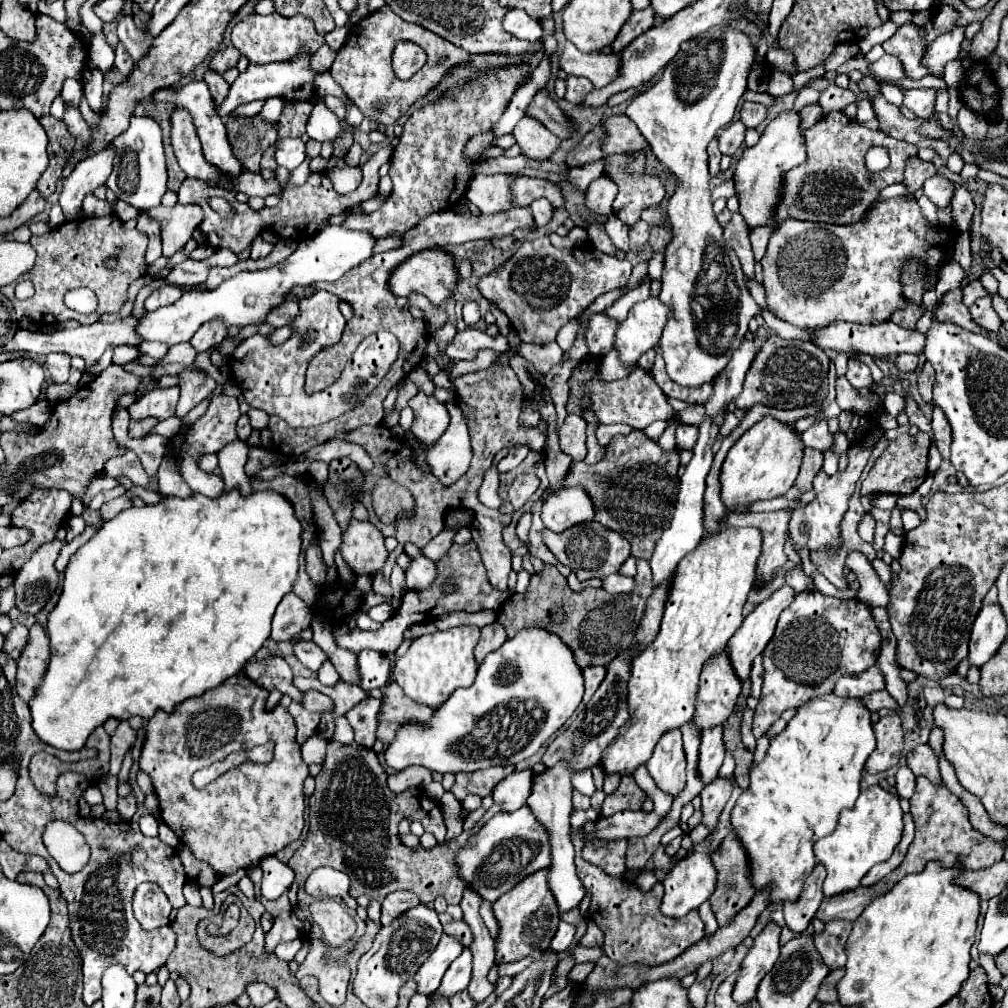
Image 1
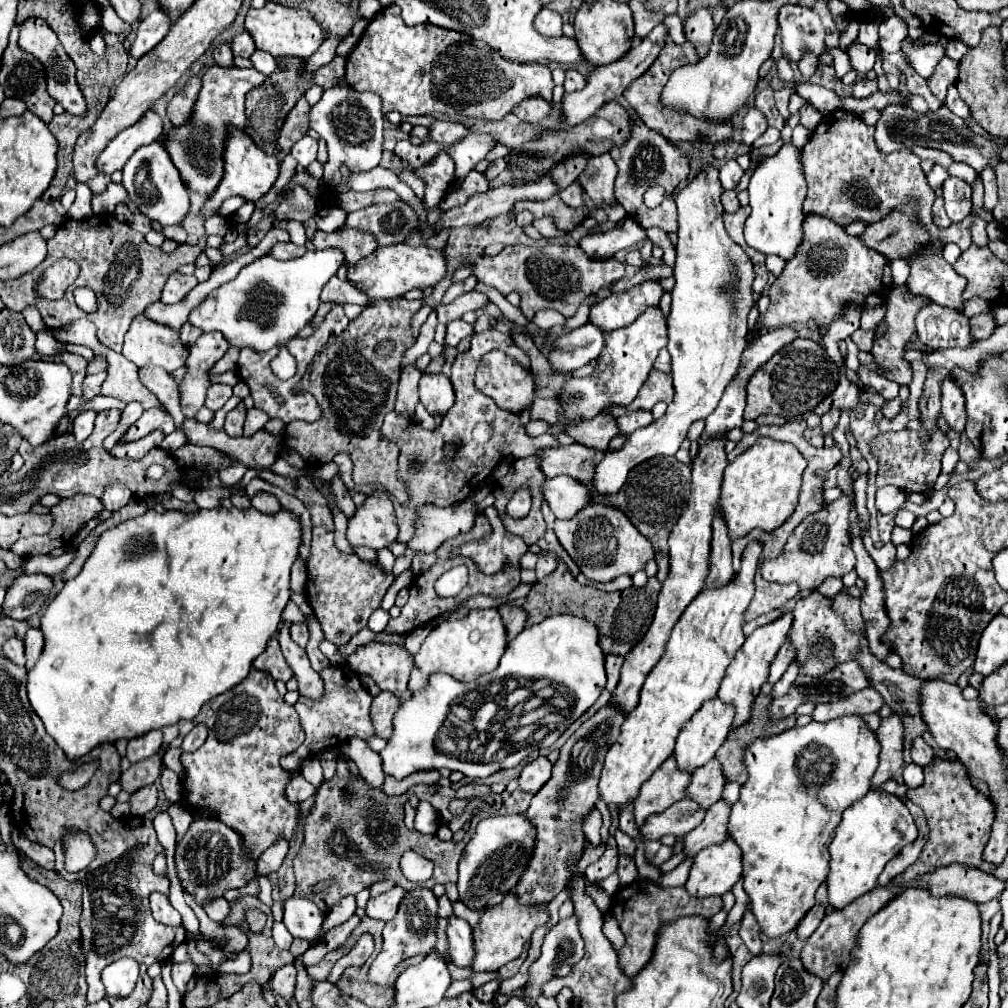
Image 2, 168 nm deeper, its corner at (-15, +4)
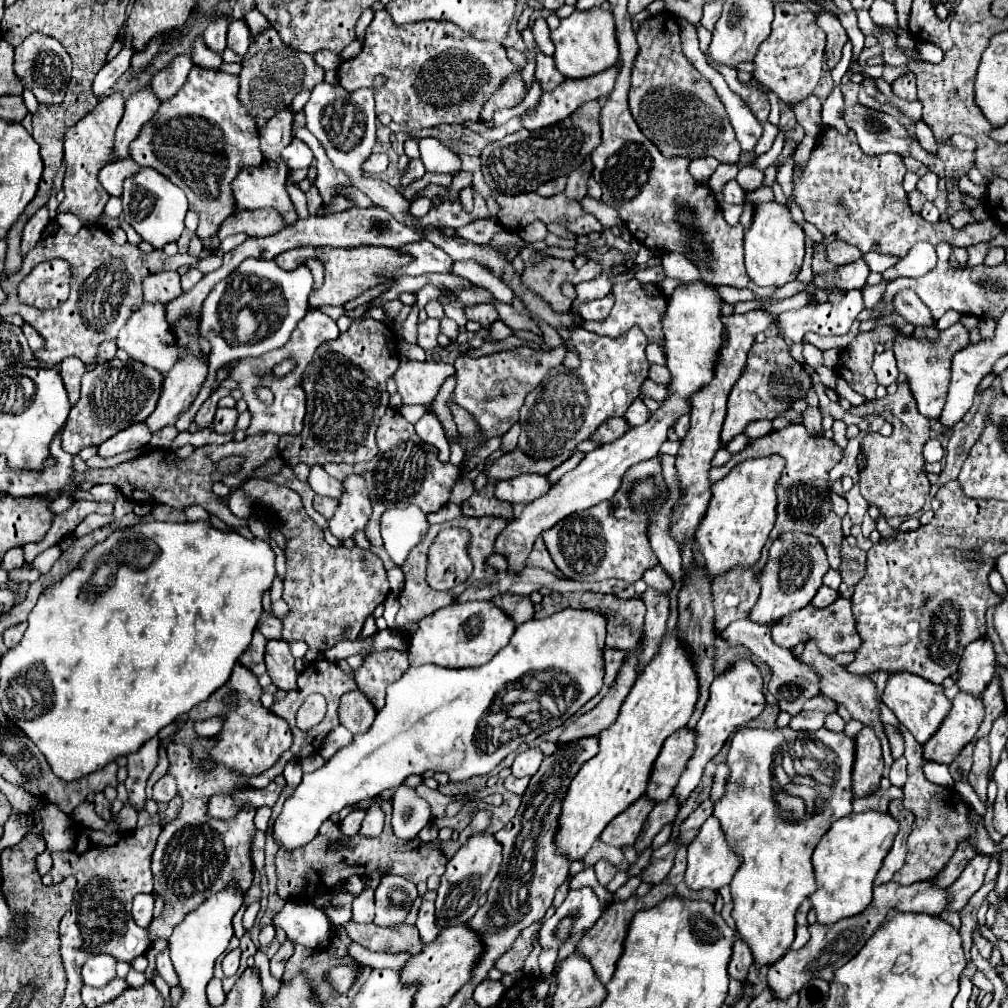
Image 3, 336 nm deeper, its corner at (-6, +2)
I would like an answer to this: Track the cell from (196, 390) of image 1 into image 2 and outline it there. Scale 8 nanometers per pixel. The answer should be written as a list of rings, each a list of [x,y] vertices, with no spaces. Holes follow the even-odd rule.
[[[215,383],[207,389],[207,399],[205,399],[205,407],[209,407],[211,411],[221,409],[227,399],[231,397],[231,385],[223,385],[223,383]]]

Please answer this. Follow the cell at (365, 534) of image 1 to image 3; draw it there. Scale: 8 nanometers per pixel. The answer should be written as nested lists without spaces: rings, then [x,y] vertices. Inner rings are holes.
[[[348,475],[342,481],[342,497],[338,499],[338,507],[328,521],[332,535],[340,541],[352,539],[358,529],[366,527],[370,515],[372,507],[364,479],[360,475]]]

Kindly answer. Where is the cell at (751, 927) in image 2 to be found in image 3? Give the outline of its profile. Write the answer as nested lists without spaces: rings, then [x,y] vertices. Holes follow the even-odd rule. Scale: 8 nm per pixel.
[[[738,937],[736,943],[734,943],[734,953],[732,953],[732,961],[728,965],[728,973],[730,973],[732,979],[744,983],[750,965],[752,965],[752,953],[746,947],[746,943]]]

